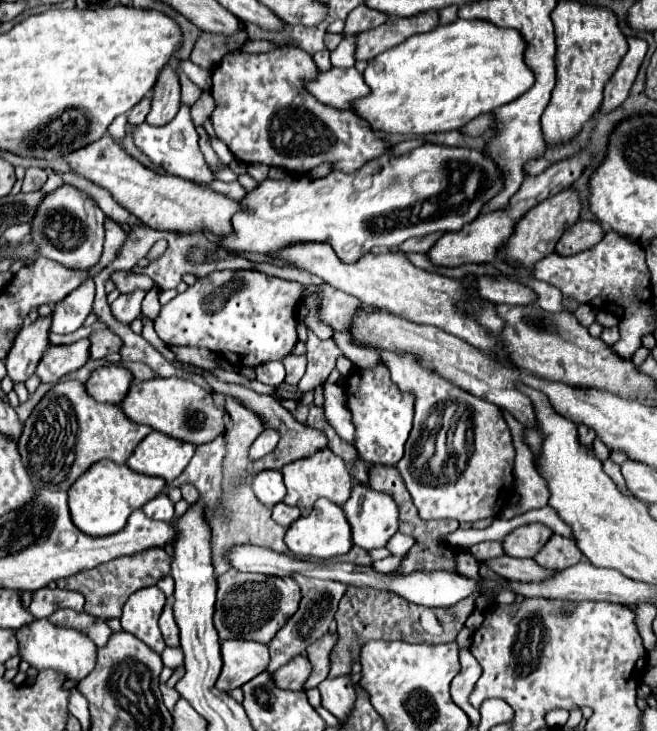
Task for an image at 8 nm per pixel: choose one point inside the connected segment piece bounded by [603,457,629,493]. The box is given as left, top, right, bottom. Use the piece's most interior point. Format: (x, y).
(611, 468)

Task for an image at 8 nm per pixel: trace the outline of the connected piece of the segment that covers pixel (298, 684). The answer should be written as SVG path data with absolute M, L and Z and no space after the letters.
M297 655L295 659L291 659L287 665L279 667L273 673L275 683L279 683L279 687L283 689L291 689L291 691L303 691L305 681L311 675L311 663L305 655Z

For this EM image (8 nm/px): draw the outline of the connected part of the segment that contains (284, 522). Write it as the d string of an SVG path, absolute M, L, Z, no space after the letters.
M277 503L273 507L273 521L279 523L281 527L289 527L297 519L299 519L299 509L297 507L291 507L287 503Z

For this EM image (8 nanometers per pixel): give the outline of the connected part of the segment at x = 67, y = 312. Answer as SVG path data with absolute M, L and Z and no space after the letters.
M89 279L87 283L79 285L71 295L67 295L63 301L59 301L53 309L53 333L73 333L77 331L87 315L91 313L95 297L95 285Z

